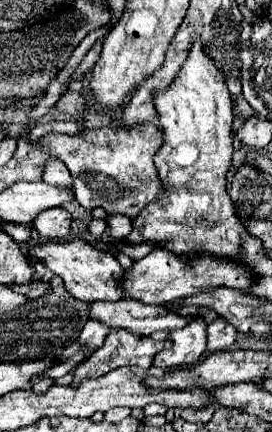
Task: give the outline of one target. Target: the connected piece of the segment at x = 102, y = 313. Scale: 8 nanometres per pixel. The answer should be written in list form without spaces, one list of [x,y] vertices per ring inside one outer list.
[[[94,301],[88,303],[88,319],[100,321],[110,329],[124,329],[136,335],[152,335],[154,331],[174,331],[188,323],[188,317],[170,313],[160,305],[142,305],[140,301]]]

